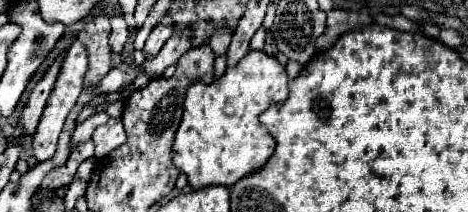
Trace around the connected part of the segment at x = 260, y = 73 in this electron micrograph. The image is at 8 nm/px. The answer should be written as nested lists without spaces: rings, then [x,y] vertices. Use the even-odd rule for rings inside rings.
[[[250,51],[212,85],[194,83],[184,101],[182,123],[174,139],[174,165],[188,177],[194,191],[210,185],[232,187],[266,165],[276,149],[274,137],[260,125],[258,115],[288,97],[288,77],[276,57]]]

